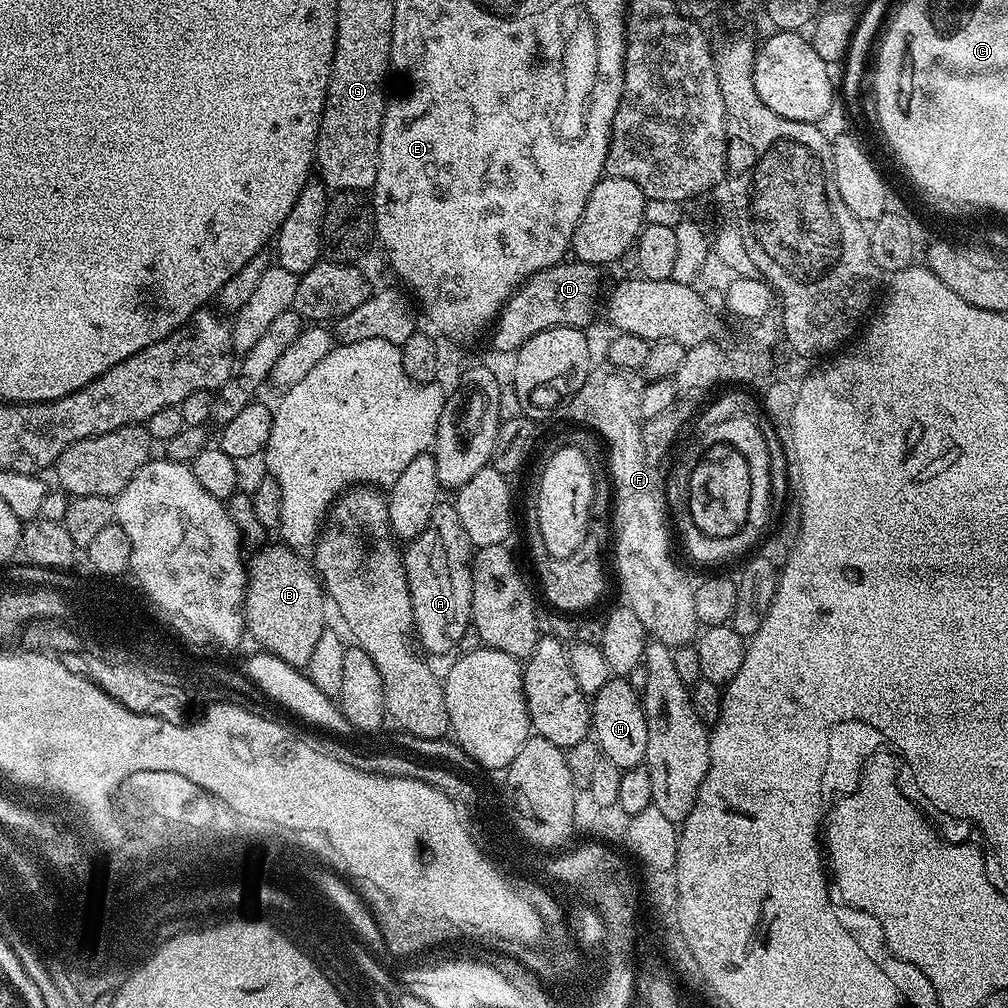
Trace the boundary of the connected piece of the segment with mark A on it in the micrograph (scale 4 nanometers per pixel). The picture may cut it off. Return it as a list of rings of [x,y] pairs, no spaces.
[[[437,503],[430,514],[430,522],[426,522],[426,530],[418,534],[418,538],[407,545],[404,552],[404,569],[410,590],[410,606],[412,607],[412,627],[415,635],[420,635],[424,648],[428,652],[448,652],[457,647],[459,639],[472,622],[472,557],[474,549],[466,538],[466,530],[462,530],[462,522],[458,519],[455,503]]]

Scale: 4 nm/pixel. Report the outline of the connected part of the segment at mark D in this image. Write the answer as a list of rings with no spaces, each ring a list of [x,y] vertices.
[[[561,262],[553,268],[542,270],[524,281],[511,298],[504,304],[503,310],[494,321],[491,329],[492,344],[500,352],[515,353],[527,340],[532,340],[534,334],[551,328],[578,328],[587,329],[587,324],[596,316],[596,299],[600,296],[601,269],[594,264],[581,264],[579,262]]]

